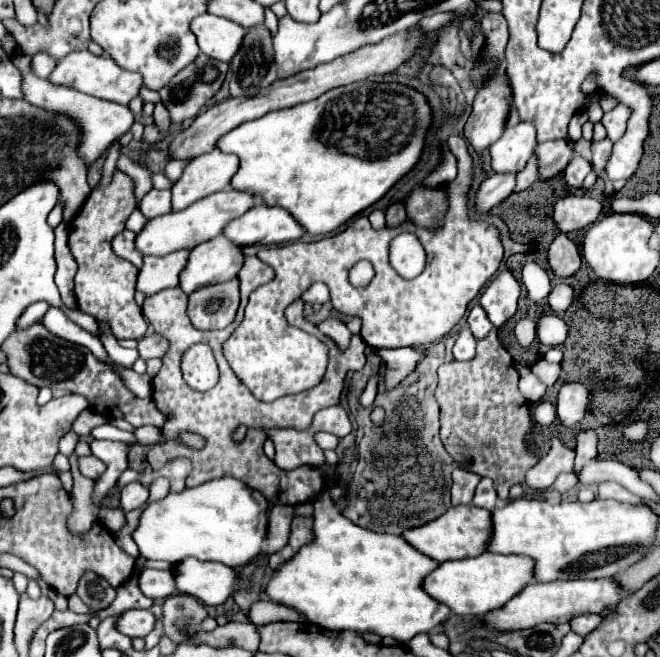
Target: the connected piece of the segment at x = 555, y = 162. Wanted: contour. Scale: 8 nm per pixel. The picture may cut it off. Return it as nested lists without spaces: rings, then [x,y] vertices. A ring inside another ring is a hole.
[[[553,140],[537,144],[535,156],[539,160],[539,180],[549,180],[551,176],[565,170],[573,156],[571,144],[571,140]]]

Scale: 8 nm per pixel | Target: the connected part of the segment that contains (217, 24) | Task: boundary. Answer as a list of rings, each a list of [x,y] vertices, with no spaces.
[[[213,14],[197,16],[191,24],[193,34],[197,36],[197,44],[203,54],[221,60],[231,62],[235,52],[239,52],[239,44],[243,44],[245,28]]]

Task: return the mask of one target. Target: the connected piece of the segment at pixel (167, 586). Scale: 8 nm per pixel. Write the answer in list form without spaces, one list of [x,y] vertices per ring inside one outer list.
[[[143,570],[139,574],[139,588],[145,596],[151,596],[155,600],[171,596],[175,588],[175,574],[171,570]]]

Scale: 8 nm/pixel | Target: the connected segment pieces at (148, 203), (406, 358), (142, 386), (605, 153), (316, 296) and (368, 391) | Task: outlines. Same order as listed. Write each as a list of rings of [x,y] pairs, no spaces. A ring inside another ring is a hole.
[[[151,190],[139,202],[139,210],[147,218],[155,218],[155,216],[163,216],[163,214],[173,212],[173,208],[171,208],[171,190]]]
[[[397,348],[397,350],[377,350],[387,366],[387,390],[393,390],[409,372],[417,368],[423,358],[423,350]]]
[[[113,362],[115,368],[123,368],[123,380],[127,380],[127,388],[131,388],[131,392],[139,398],[147,398],[151,396],[151,376],[149,374],[137,374],[133,368],[121,366],[117,362]]]
[[[605,138],[601,142],[593,142],[593,146],[591,146],[591,150],[593,150],[591,164],[593,164],[595,174],[601,174],[605,170],[605,164],[607,164],[607,160],[611,156],[611,148],[613,148],[613,142],[609,138]]]
[[[322,282],[312,284],[301,296],[305,303],[322,305],[330,300],[328,287]]]
[[[373,374],[373,376],[367,380],[367,386],[365,386],[365,390],[363,390],[363,394],[361,394],[361,400],[359,400],[363,408],[367,408],[367,406],[373,404],[373,400],[375,400],[375,396],[377,396],[377,386],[379,386],[379,374]]]

